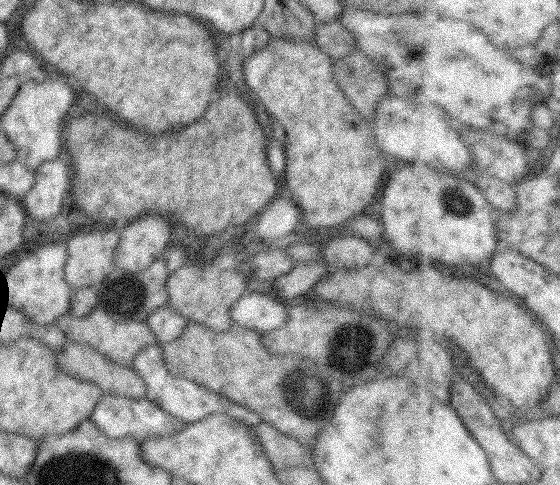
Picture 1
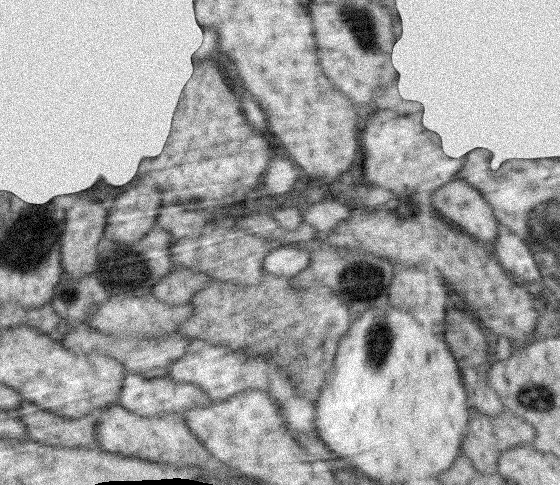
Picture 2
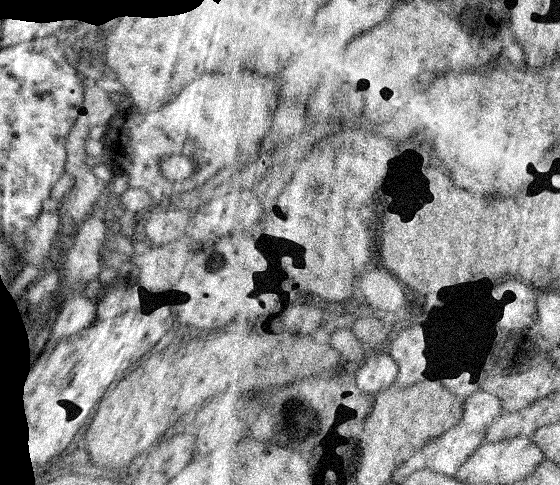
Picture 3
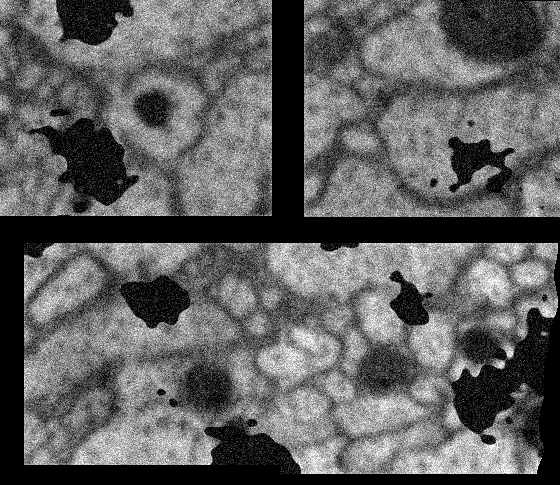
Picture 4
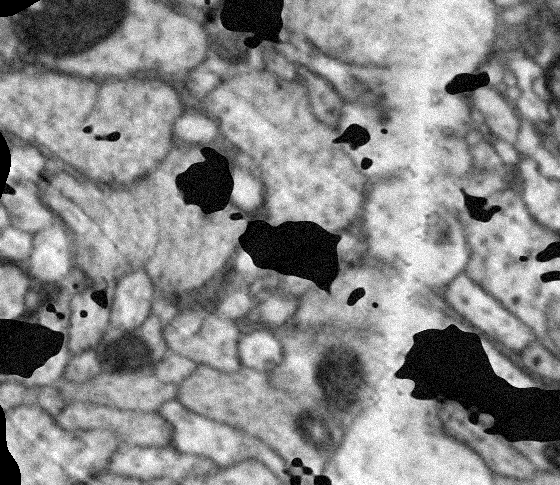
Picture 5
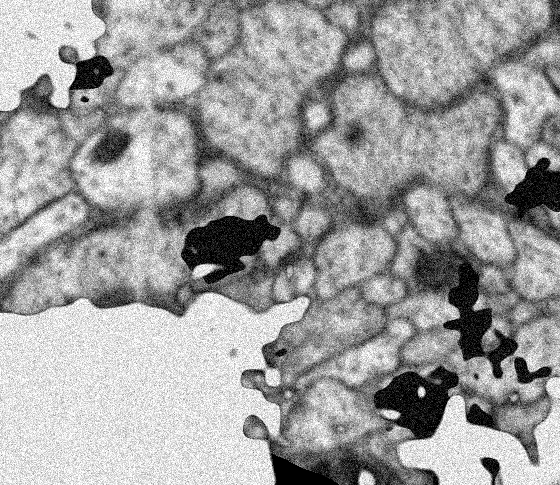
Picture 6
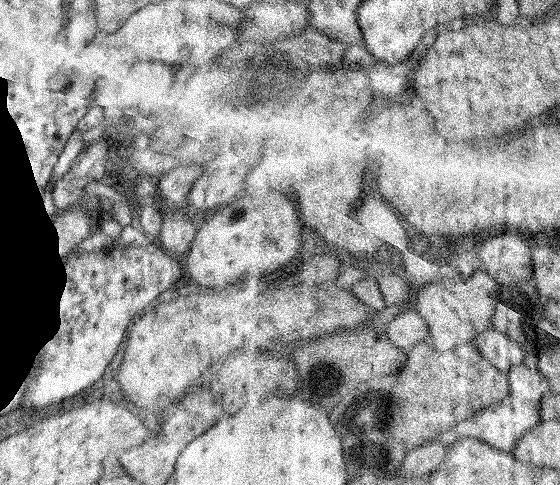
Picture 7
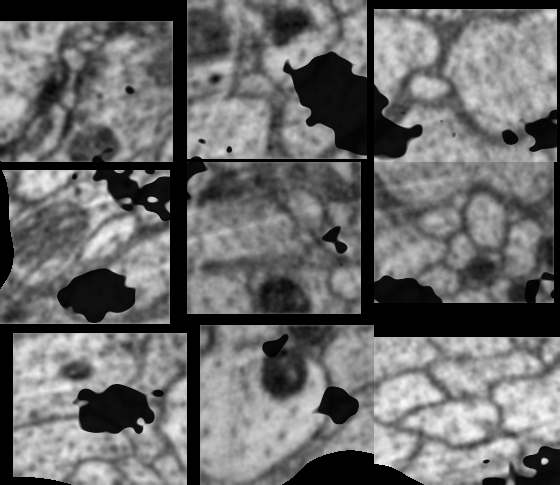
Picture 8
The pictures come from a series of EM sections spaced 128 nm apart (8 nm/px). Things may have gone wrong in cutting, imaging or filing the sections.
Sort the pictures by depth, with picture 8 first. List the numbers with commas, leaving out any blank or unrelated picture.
8, 2, 4, 5, 6, 1, 3, 7

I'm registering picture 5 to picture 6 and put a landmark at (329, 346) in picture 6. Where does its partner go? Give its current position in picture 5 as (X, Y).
(242, 421)

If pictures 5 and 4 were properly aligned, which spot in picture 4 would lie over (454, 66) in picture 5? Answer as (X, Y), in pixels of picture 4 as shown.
(49, 40)

